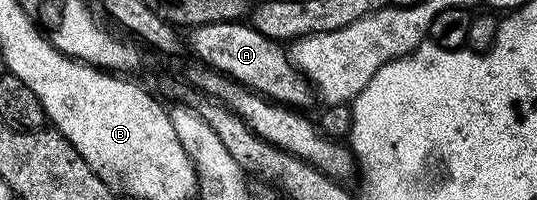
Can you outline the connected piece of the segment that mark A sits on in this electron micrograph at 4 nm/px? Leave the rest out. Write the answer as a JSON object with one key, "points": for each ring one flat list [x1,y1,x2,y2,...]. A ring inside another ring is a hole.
{"points":[[246,21,217,22,190,27,185,34,185,46,188,51,192,50,199,57,196,59,202,65,210,66,212,70,220,70,222,74,234,79,235,82,240,82,241,85,257,91,258,94,262,94,264,98,270,98,273,102,292,108,307,108,303,106,309,105,311,98,313,99,313,87,311,83,291,63,288,53,284,49,282,51,276,41,267,38]]}

